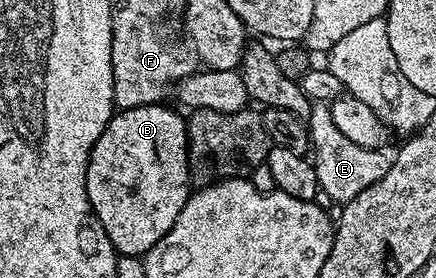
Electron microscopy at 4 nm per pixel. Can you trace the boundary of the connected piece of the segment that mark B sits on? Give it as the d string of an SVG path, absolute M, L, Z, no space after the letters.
M165 105L114 113L89 154L85 191L99 224L121 256L141 258L155 248L171 232L191 193L185 187L191 182L187 122Z

